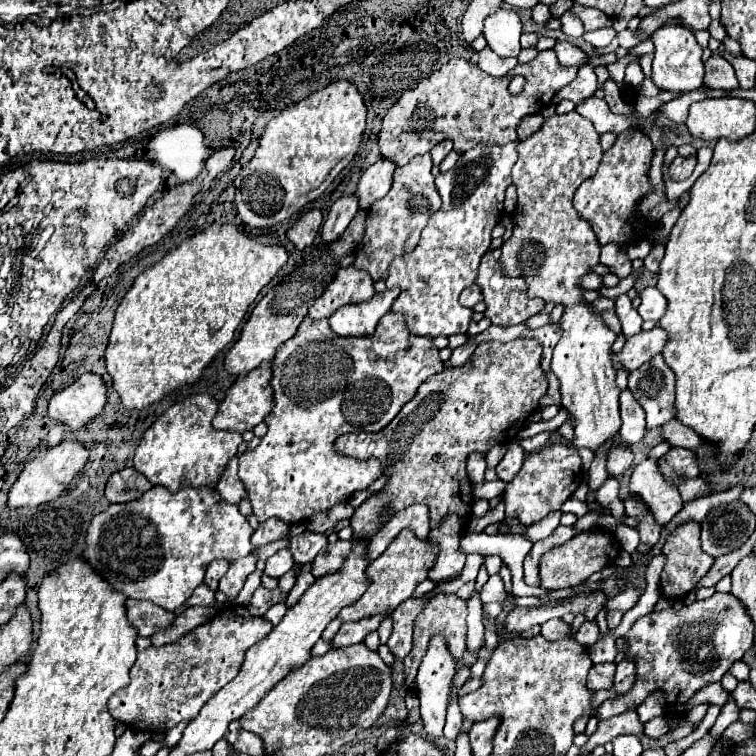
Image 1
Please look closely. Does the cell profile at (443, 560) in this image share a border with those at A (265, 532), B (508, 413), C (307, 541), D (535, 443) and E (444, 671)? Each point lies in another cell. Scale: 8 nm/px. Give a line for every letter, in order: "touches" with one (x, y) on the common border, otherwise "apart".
A: apart
B: touches (449, 516)
C: apart
D: apart
E: apart

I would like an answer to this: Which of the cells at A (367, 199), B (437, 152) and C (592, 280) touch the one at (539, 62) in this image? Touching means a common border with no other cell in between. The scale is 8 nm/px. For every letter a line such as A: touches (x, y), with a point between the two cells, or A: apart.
A: touches (391, 160)
B: touches (443, 140)
C: apart

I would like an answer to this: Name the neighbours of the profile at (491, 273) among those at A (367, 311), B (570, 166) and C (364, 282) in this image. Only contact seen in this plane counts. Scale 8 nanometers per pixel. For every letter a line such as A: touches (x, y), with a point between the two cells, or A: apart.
A: apart
B: touches (516, 277)
C: apart

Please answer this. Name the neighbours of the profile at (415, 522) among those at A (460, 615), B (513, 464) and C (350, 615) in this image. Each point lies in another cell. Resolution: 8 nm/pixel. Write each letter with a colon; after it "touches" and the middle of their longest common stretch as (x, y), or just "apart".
A: apart
B: apart
C: touches (394, 538)

